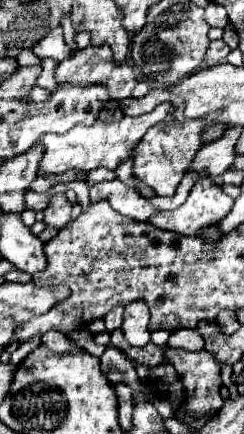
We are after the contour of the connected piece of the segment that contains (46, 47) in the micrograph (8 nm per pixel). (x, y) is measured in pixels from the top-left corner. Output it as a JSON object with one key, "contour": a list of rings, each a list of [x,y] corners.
{"contour":[[[56,26],[54,30],[50,30],[50,34],[46,38],[42,38],[38,44],[34,44],[32,52],[44,60],[44,58],[52,58],[56,62],[66,60],[66,56],[72,56],[72,50],[64,44],[64,36],[62,36],[62,28]]]}

